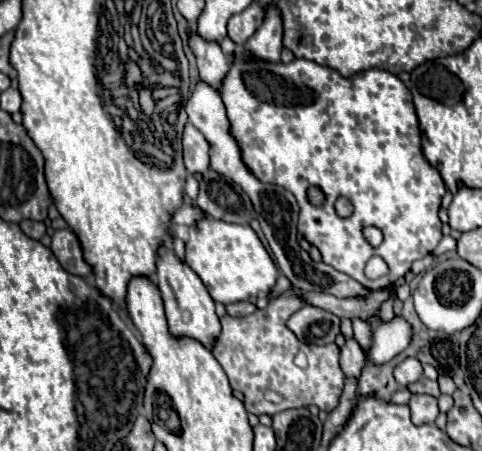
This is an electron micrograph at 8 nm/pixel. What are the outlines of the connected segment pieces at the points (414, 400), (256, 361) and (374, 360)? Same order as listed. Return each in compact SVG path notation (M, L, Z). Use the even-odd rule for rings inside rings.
M412 394L408 402L414 424L432 424L438 416L438 400L426 394Z
M290 292L290 296L282 296L282 300L272 300L268 308L256 310L244 318L224 316L220 318L222 332L212 344L212 354L228 374L232 390L240 390L244 394L244 406L250 414L268 414L274 416L276 412L288 408L302 408L302 406L318 406L324 412L332 412L342 396L344 390L344 372L338 364L338 346L314 346L302 344L298 338L286 328L286 320L298 308L302 308L302 300ZM302 350L308 358L308 366L302 370L292 364L292 356ZM266 392L276 392L282 396L282 402L270 402L264 398Z
M374 314L366 322L372 328L372 346L366 350L366 362L374 366L390 362L412 342L412 326L402 316L382 320L380 314Z

